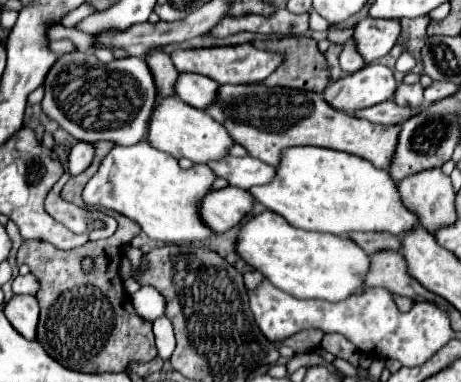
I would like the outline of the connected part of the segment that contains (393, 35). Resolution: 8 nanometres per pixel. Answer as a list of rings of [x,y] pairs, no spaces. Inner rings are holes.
[[[363,19],[355,31],[353,41],[357,53],[363,57],[365,63],[373,63],[387,55],[391,47],[399,39],[399,21],[397,19]]]

